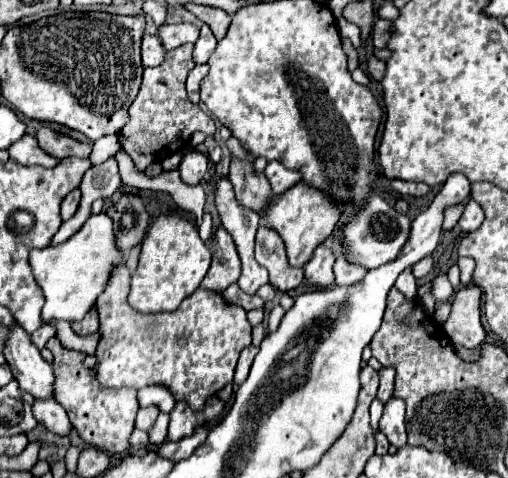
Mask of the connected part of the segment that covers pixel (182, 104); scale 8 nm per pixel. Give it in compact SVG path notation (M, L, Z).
M182 44L166 52L164 64L156 68L144 68L140 92L130 106L130 122L120 130L120 146L130 154L136 170L140 172L144 172L148 164L162 162L164 158L180 152L196 130L204 132L206 136L216 132L214 120L186 96L186 78L194 68L192 48L192 44Z

